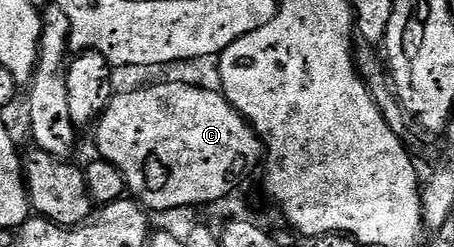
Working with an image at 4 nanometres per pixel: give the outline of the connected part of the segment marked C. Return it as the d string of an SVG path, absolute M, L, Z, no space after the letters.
M154 84L151 88L134 88L131 92L119 91L110 100L104 114L98 120L94 132L94 144L98 147L97 155L103 160L114 164L120 174L124 174L126 191L133 199L137 200L143 208L151 213L158 211L171 210L172 207L192 207L201 209L201 204L214 204L225 201L227 197L235 195L234 187L253 170L254 167L261 165L264 160L264 145L259 138L258 133L250 122L243 118L234 107L227 102L226 97L221 91L210 88L193 88L190 84Z

